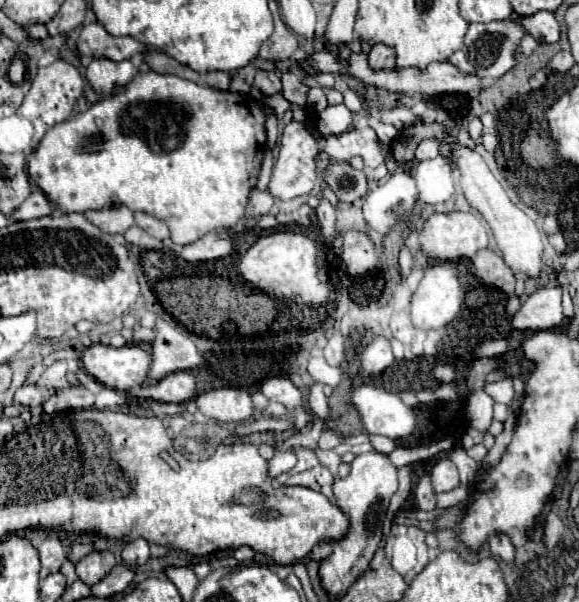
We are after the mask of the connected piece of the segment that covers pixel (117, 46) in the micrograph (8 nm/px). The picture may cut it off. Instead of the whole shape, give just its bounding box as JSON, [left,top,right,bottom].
[75,24,147,62]

